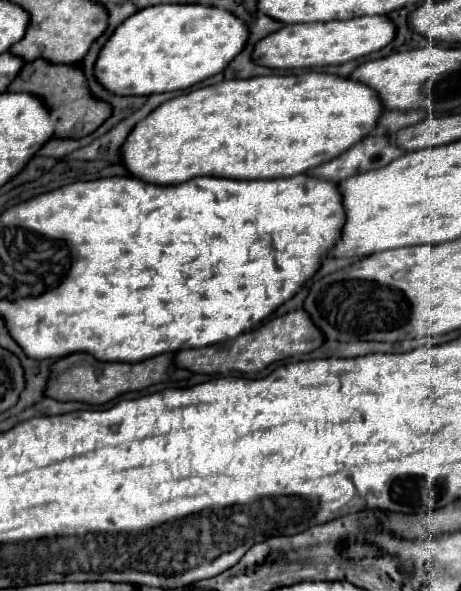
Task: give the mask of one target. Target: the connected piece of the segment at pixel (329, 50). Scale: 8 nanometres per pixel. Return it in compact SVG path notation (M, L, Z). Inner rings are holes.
M359 16L351 20L287 24L257 42L253 60L267 68L315 68L345 64L349 60L357 60L385 48L393 42L395 32L397 26L389 16Z

